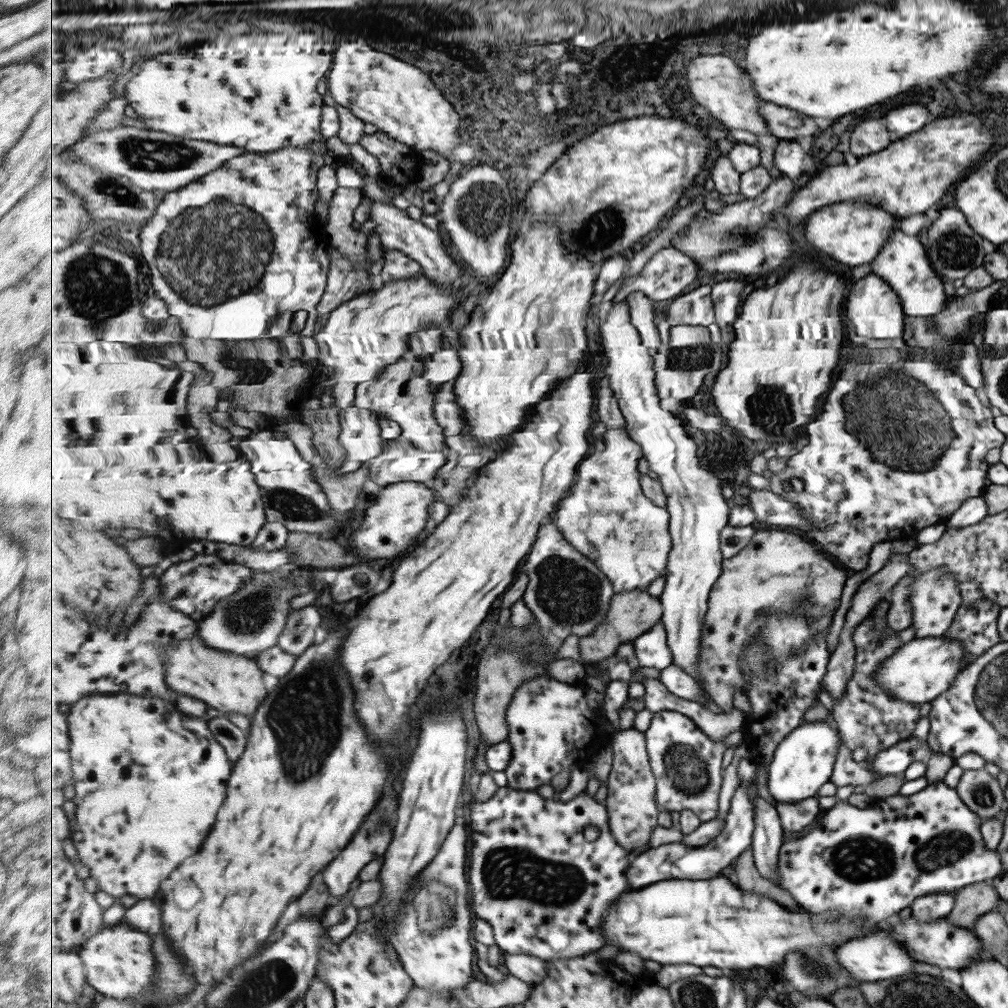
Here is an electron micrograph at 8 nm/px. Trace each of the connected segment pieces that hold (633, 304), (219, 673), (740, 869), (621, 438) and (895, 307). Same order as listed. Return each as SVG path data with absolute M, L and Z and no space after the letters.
M643 292L632 293L627 302L630 304L633 326L636 326L644 339L645 346L649 348L661 348L661 334L655 324L654 301Z
M193 632L191 638L175 640L165 650L165 667L167 667L166 680L177 694L199 698L225 716L234 712L253 718L270 693L263 682L264 670L256 659L237 656L233 652L213 650L203 644L199 632Z
M749 846L749 849L745 850L744 854L741 854L735 864L738 885L741 889L757 892L757 894L765 894L765 896L771 896L776 900L785 900L789 905L794 904L794 898L791 894L785 895L778 884L761 875L754 859L753 846Z
M626 427L607 429L603 438L605 449L601 452L593 452L585 462L581 462L581 474L573 485L573 490L561 501L555 523L563 536L611 579L614 593L647 589L647 586L657 578L667 576L669 553L673 548L670 532L671 512L667 507L657 506L644 493L641 484L643 474L639 470L639 462L645 456L641 443L633 439Z
M869 273L851 286L848 301L845 302L845 318L853 325L853 330L858 337L883 340L902 336L904 315L895 292L875 274Z

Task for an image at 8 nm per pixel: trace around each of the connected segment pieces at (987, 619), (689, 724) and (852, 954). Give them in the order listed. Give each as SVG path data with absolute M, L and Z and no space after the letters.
M987 598L959 605L942 637L955 640L959 642L959 646L963 646L963 655L961 655L963 668L971 664L975 658L979 658L987 648L1002 641L997 633L999 610L1000 606Z
M680 711L655 713L646 734L652 772L657 780L656 799L666 810L693 811L702 822L719 817L724 768L730 749L714 742L696 723Z
M879 932L879 934L871 934L869 938L852 938L849 940L851 942L845 942L845 946L841 946L837 950L837 961L841 964L841 968L845 968L851 974L855 983L874 983L878 980L889 980L913 973L915 962L889 936Z

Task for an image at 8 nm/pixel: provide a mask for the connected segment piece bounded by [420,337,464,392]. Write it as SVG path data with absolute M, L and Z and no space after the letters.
M443 337L441 350L433 356L425 355L420 361L424 365L422 378L431 382L433 392L438 392L447 382L455 382L460 378L464 366L461 354L453 348L453 344L446 337Z

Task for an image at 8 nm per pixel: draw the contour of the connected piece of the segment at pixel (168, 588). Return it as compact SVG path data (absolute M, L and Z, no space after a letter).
M195 556L193 560L181 561L172 564L159 577L159 592L163 591L165 597L171 601L173 607L187 615L192 615L193 620L202 621L217 609L221 599L229 597L233 592L241 589L247 579L255 575L255 570L235 564L235 562L225 562L217 556Z

